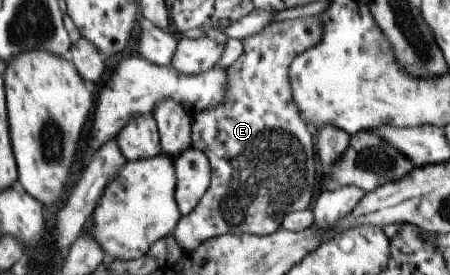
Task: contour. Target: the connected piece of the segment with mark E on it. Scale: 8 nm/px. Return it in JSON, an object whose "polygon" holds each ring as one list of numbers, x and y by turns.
{"polygon":[[302,16,291,20,276,21,266,25,260,33,242,39,242,41,240,41,240,43,242,43,242,53,240,53,240,57,238,57,232,65,228,65,228,67,224,68,224,73,226,73,226,93,224,93,224,99,222,99,216,107,204,109,204,111,196,113,192,118,191,133,193,135,193,141,191,145,204,153,210,164,211,175,209,181,210,185,206,188,204,195,202,195,198,203,194,206,194,209,192,209,188,215,180,216,180,219,178,219,174,227,173,235,175,241,183,252,194,251,200,243,225,233,250,233,257,236,270,235,281,227,280,223,284,215,296,210,304,210,311,204,312,193,314,193,314,189,316,189,316,174,318,172,315,169,316,154,314,153,314,147,312,147,312,131,301,119,298,109,296,109,296,105,294,105,294,101,292,101,292,93,290,93,288,81,288,68,290,67,290,63,292,63,293,57,302,53,305,49,320,43,320,35,322,35,321,21,322,20,318,19,316,16]]}

